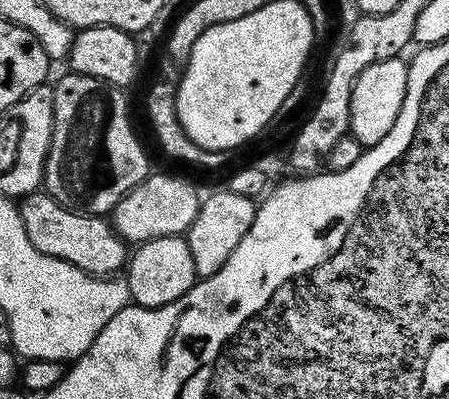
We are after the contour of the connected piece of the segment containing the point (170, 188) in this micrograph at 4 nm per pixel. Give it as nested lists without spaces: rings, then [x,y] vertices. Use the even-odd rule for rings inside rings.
[[[153,172],[135,188],[131,188],[131,192],[127,192],[123,196],[123,200],[119,200],[117,207],[111,211],[111,225],[116,230],[117,235],[129,244],[150,242],[163,236],[181,236],[191,228],[202,201],[202,195],[197,195],[196,188],[187,179],[176,178],[173,174],[157,174],[157,172]]]

